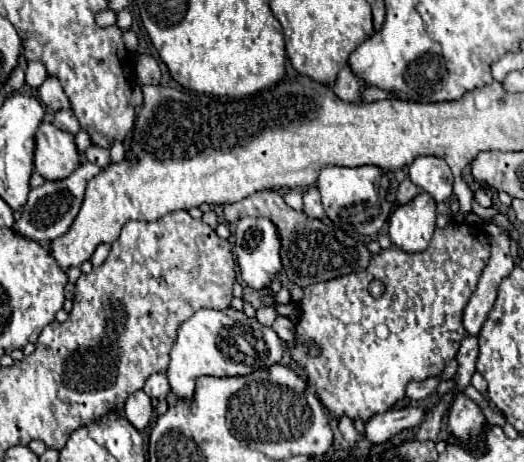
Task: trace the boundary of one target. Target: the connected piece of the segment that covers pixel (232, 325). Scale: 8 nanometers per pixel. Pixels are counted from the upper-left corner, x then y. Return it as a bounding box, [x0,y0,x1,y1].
[166,308,282,400]

